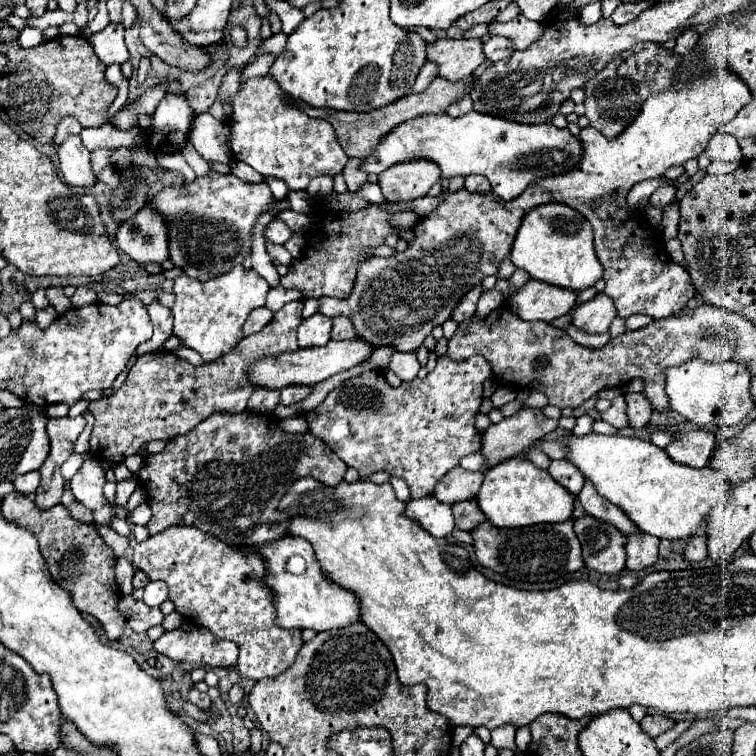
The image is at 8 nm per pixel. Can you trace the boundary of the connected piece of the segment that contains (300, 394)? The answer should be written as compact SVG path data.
M290 384L286 388L282 388L282 394L280 394L280 404L296 404L300 400L304 400L306 396L310 396L312 392L312 386L302 386L302 384Z

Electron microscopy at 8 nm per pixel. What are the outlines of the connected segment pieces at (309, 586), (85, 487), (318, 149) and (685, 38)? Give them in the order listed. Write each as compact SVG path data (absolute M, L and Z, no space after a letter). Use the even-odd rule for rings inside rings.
M284 536L274 544L254 548L266 562L266 584L274 592L274 606L278 612L278 624L282 628L312 628L316 632L342 628L360 620L360 602L354 592L322 576L320 562L314 556L310 542L296 536Z
M90 454L86 456L80 470L70 480L70 490L76 496L78 502L82 502L86 508L94 512L94 524L98 526L110 526L114 514L114 508L108 504L108 500L102 494L102 488L106 484L102 464L94 460Z
M230 66L222 76L216 96L232 106L232 114L226 120L232 156L252 166L262 176L282 180L290 190L306 190L312 178L342 172L348 156L338 144L334 128L326 120L308 116L292 96L282 92L280 84L270 74L242 82L242 72L244 68Z
M686 30L676 38L674 52L678 52L680 56L686 56L686 54L692 52L692 48L698 44L698 40L700 40L700 36L694 30Z

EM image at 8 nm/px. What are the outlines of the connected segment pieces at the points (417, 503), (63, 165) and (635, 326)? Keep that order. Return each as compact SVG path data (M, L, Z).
M428 496L422 500L410 498L406 502L404 514L410 520L418 522L424 530L428 530L436 538L444 538L454 530L454 518L452 518L450 504L438 502L434 496Z
M66 136L66 140L56 150L60 172L70 186L92 186L96 176L90 168L90 152L82 146L80 136Z
M632 316L632 318L626 318L626 330L640 330L644 326L648 326L652 322L650 316Z

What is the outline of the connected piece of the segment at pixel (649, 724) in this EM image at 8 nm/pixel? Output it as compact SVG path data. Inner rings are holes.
M648 714L648 716L642 718L640 726L642 726L642 730L644 730L650 738L656 738L658 734L666 732L668 728L672 728L672 726L674 726L674 720L668 718L668 716L664 716L664 714Z

